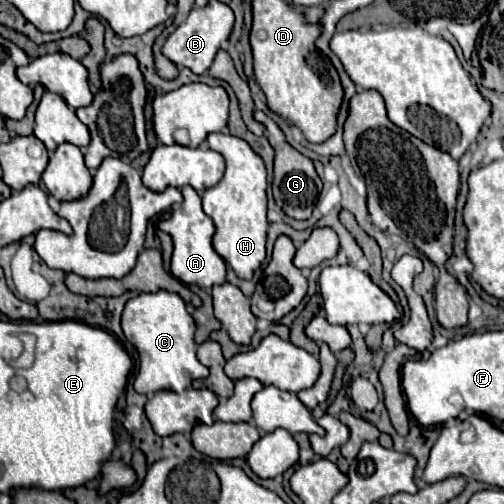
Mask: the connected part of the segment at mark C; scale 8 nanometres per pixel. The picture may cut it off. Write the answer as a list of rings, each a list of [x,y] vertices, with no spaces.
[[[168,290],[146,292],[130,298],[122,312],[122,330],[126,340],[136,348],[140,370],[134,380],[134,390],[140,394],[154,394],[158,390],[182,392],[196,378],[206,378],[208,368],[196,358],[194,330],[196,322],[188,314],[184,300]]]

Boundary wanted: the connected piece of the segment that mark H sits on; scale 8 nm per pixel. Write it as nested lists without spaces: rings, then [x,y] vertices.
[[[214,132],[208,134],[206,144],[220,152],[226,160],[226,172],[224,178],[208,188],[202,196],[204,212],[214,220],[216,234],[214,234],[214,250],[224,258],[226,264],[234,268],[234,272],[240,278],[252,278],[254,270],[260,268],[260,264],[266,258],[266,240],[268,232],[268,220],[266,220],[266,166],[262,158],[250,148],[248,142],[242,138],[236,138],[232,134]]]

